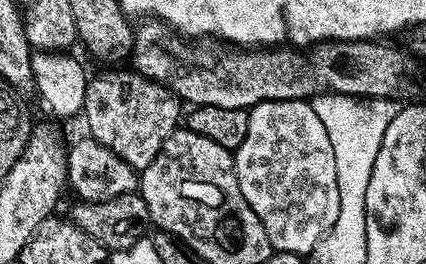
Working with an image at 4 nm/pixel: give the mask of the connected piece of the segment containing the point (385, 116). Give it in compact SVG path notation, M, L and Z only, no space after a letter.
M327 92L316 95L313 106L325 133L329 133L329 145L333 145L333 157L337 161L337 193L345 203L361 203L365 189L369 189L369 173L373 173L373 161L377 161L377 149L400 106L392 99L341 95Z

